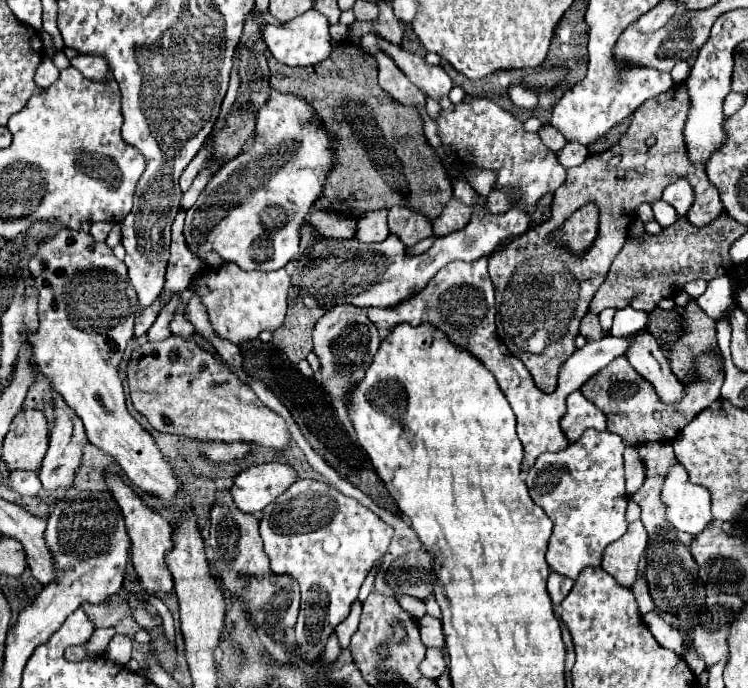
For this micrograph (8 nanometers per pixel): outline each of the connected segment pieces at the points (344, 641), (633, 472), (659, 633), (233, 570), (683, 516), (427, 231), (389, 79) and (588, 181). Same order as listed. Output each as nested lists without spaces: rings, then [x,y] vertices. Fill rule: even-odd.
[[[357,600],[355,606],[351,606],[351,614],[337,626],[337,636],[339,636],[341,648],[347,648],[349,646],[349,640],[351,640],[353,632],[359,626],[359,616],[361,616],[361,602]]]
[[[625,448],[625,480],[627,480],[627,494],[635,494],[645,480],[643,464],[639,462],[637,450]]]
[[[649,612],[643,616],[647,628],[651,630],[651,634],[655,636],[655,640],[667,648],[667,650],[673,650],[673,652],[679,652],[683,654],[683,638],[679,634],[679,630],[675,630],[671,624],[667,624],[659,614],[655,612]]]
[[[225,488],[221,498],[217,498],[209,512],[211,528],[205,544],[209,546],[209,558],[215,576],[221,578],[223,586],[247,602],[247,612],[253,616],[257,626],[271,634],[275,640],[283,638],[285,628],[295,626],[299,612],[299,584],[287,574],[273,574],[269,568],[269,558],[263,552],[263,540],[259,536],[259,520],[253,514],[241,512],[235,502],[231,502],[231,490]]]
[[[675,464],[665,478],[663,502],[667,504],[667,520],[677,530],[697,536],[713,522],[711,494],[707,488],[679,478],[679,472],[685,472],[685,468]]]
[[[393,206],[389,210],[389,230],[397,234],[405,246],[415,246],[419,240],[433,234],[427,214],[415,214],[415,210],[405,206]]]
[[[375,54],[375,60],[379,64],[379,86],[391,98],[395,98],[403,106],[413,106],[413,108],[425,106],[425,94],[417,86],[413,86],[387,56]]]
[[[675,84],[671,90],[645,100],[635,110],[629,130],[623,134],[621,142],[617,142],[613,148],[605,152],[587,156],[583,164],[567,170],[567,180],[563,182],[563,186],[559,186],[559,190],[555,190],[549,220],[533,226],[531,230],[527,230],[527,234],[515,238],[515,242],[511,240],[507,246],[503,246],[503,250],[499,250],[495,256],[489,258],[489,276],[495,286],[495,296],[497,302],[503,302],[503,298],[507,298],[507,286],[511,286],[511,278],[515,278],[515,274],[519,274],[523,266],[543,266],[543,250],[547,250],[549,244],[559,246],[559,250],[569,250],[565,242],[551,238],[551,234],[559,230],[563,222],[573,212],[577,212],[577,208],[593,202],[599,210],[599,234],[589,246],[589,250],[579,252],[579,262],[563,258],[563,266],[567,266],[567,278],[571,278],[571,286],[567,286],[567,290],[571,290],[571,294],[567,294],[571,302],[567,302],[567,326],[563,326],[559,342],[547,342],[547,350],[543,350],[543,354],[527,354],[527,350],[515,350],[515,358],[519,358],[525,364],[539,390],[549,394],[555,390],[563,362],[571,358],[571,354],[577,350],[575,338],[579,336],[579,322],[585,316],[583,310],[589,310],[589,302],[599,290],[601,282],[605,280],[611,262],[627,242],[627,230],[635,220],[635,210],[639,204],[659,200],[661,192],[683,176],[691,182],[695,190],[695,202],[686,215],[693,226],[697,228],[707,226],[723,212],[719,192],[707,180],[705,168],[693,166],[687,160],[685,142],[683,142],[683,126],[687,110],[689,110],[689,98],[685,86],[681,84]],[[647,138],[655,138],[655,144],[647,144]]]

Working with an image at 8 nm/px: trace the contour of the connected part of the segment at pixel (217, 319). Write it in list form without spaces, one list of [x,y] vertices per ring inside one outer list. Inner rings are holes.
[[[227,264],[217,270],[203,270],[191,282],[191,288],[181,292],[183,304],[179,306],[179,310],[171,322],[171,332],[175,336],[187,338],[187,340],[195,332],[183,314],[185,304],[191,298],[191,290],[195,290],[201,296],[201,302],[205,304],[209,318],[213,322],[213,328],[219,336],[229,338],[233,344],[239,344],[245,340],[255,340],[259,336],[259,332],[263,332],[263,330],[273,332],[283,324],[289,288],[291,288],[291,278],[285,272],[285,268],[279,268],[275,272],[243,272],[235,264]]]

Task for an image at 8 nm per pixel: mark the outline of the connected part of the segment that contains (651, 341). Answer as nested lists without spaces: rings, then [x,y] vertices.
[[[639,332],[627,352],[627,360],[645,380],[653,384],[661,402],[673,404],[683,400],[685,384],[671,372],[659,342],[649,332]]]

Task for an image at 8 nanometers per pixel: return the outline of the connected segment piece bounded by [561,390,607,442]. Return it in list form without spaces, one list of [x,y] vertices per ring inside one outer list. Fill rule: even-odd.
[[[573,392],[567,398],[567,414],[565,418],[561,418],[561,430],[565,432],[569,442],[575,442],[581,438],[581,434],[587,428],[595,428],[595,430],[607,430],[607,416],[595,408],[583,394]]]

